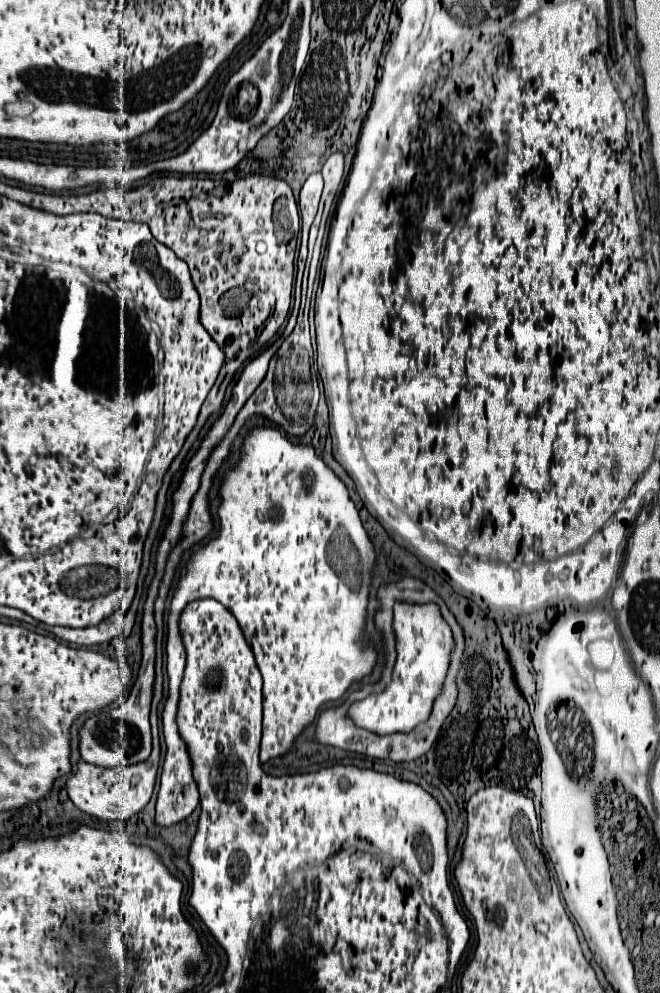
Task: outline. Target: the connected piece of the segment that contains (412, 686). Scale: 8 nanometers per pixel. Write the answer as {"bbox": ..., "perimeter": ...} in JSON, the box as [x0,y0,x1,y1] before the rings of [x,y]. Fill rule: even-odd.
{"bbox":[350,603,452,735],"perimeter":[[[396,603],[394,631],[396,631],[396,649],[398,649],[398,659],[392,675],[394,683],[386,687],[386,693],[370,695],[364,701],[358,701],[350,707],[350,717],[360,727],[378,735],[388,735],[398,731],[408,733],[414,729],[414,725],[426,721],[430,715],[430,707],[440,693],[450,663],[452,633],[446,621],[442,619],[442,615],[438,613],[436,605]],[[386,695],[388,695],[388,703],[386,703]]]}

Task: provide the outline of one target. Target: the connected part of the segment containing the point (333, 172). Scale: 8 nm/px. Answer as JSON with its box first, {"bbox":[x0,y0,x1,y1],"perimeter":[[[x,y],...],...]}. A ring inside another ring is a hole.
{"bbox":[322,153,344,193],"perimeter":[[[332,153],[328,161],[324,163],[322,175],[324,175],[324,193],[334,193],[342,181],[342,171],[344,171],[344,157],[342,153]]]}

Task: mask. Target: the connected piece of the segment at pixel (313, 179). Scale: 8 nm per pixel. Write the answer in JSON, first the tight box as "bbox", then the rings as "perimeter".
{"bbox":[300,173,322,241],"perimeter":[[[314,173],[306,179],[302,191],[300,191],[300,219],[302,219],[302,241],[308,239],[308,229],[316,217],[316,209],[318,209],[318,201],[320,201],[320,193],[322,193],[322,175]]]}

